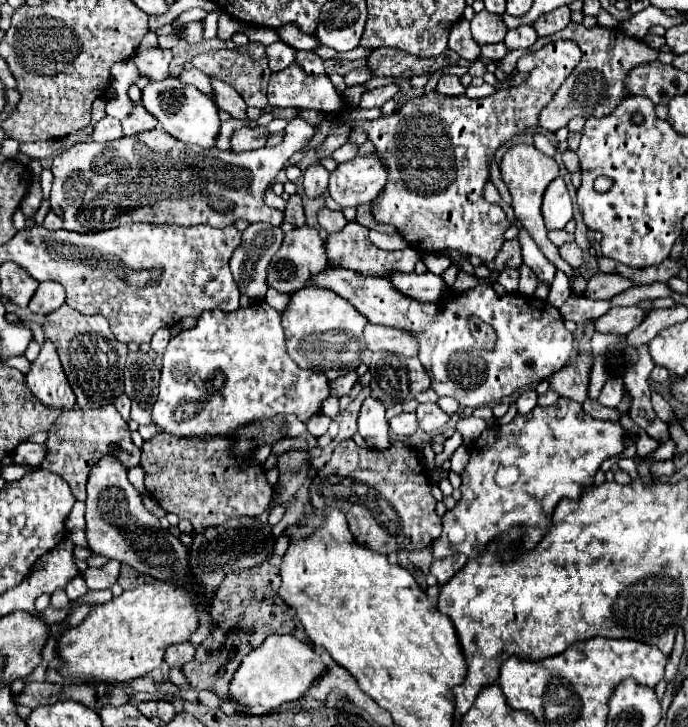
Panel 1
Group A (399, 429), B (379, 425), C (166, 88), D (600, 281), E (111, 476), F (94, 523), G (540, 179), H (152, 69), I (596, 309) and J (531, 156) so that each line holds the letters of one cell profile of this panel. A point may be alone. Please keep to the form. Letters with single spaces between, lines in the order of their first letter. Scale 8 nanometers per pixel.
A
B
C
D
E F
G J
H
I

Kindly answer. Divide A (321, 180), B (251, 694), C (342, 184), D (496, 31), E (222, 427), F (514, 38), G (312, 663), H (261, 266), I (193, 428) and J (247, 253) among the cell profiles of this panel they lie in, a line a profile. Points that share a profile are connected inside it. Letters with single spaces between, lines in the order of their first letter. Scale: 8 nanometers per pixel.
A
B G
C
D
E I
F
H J

